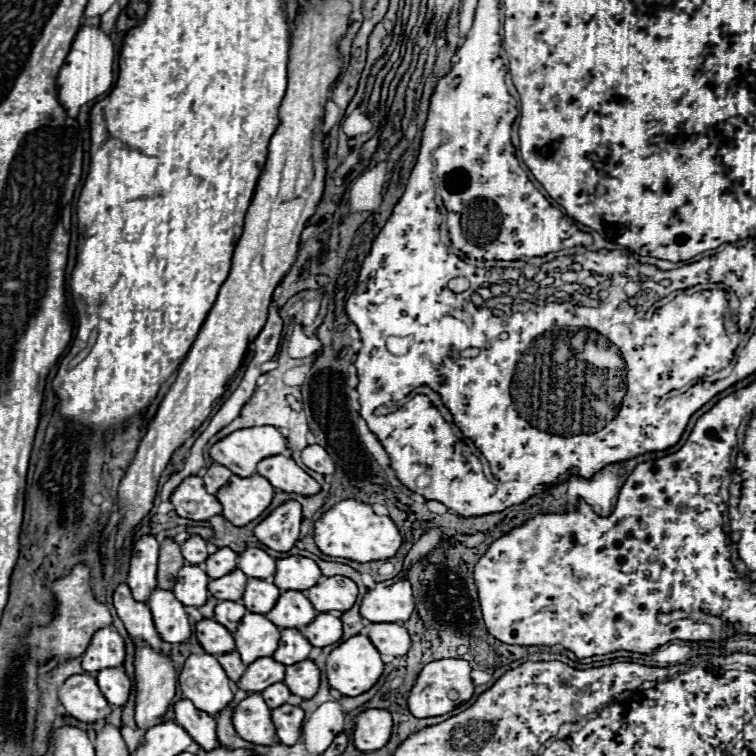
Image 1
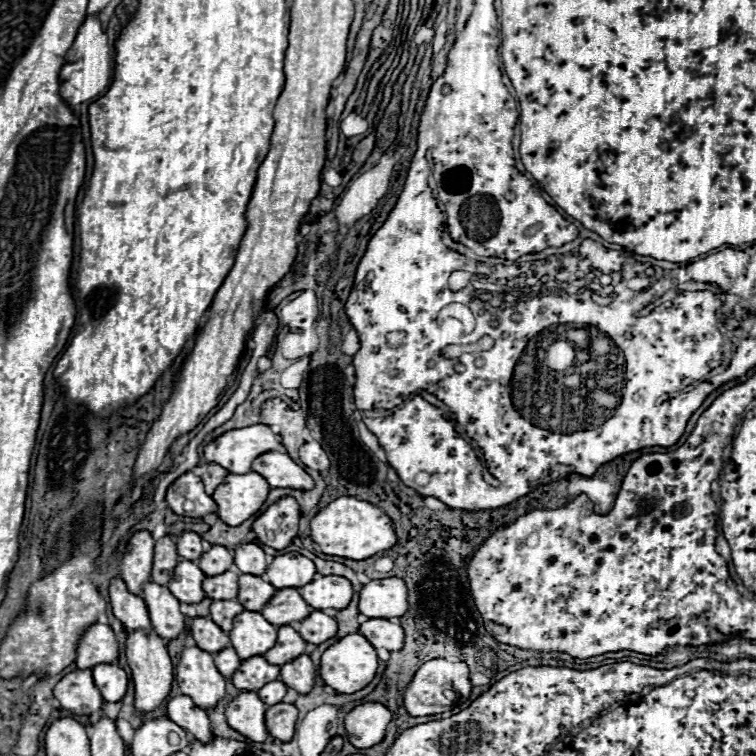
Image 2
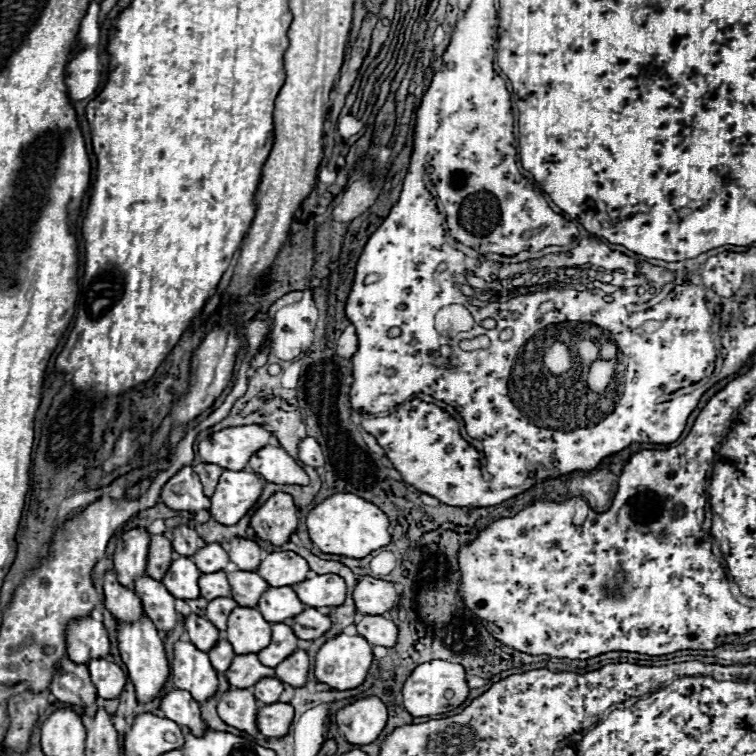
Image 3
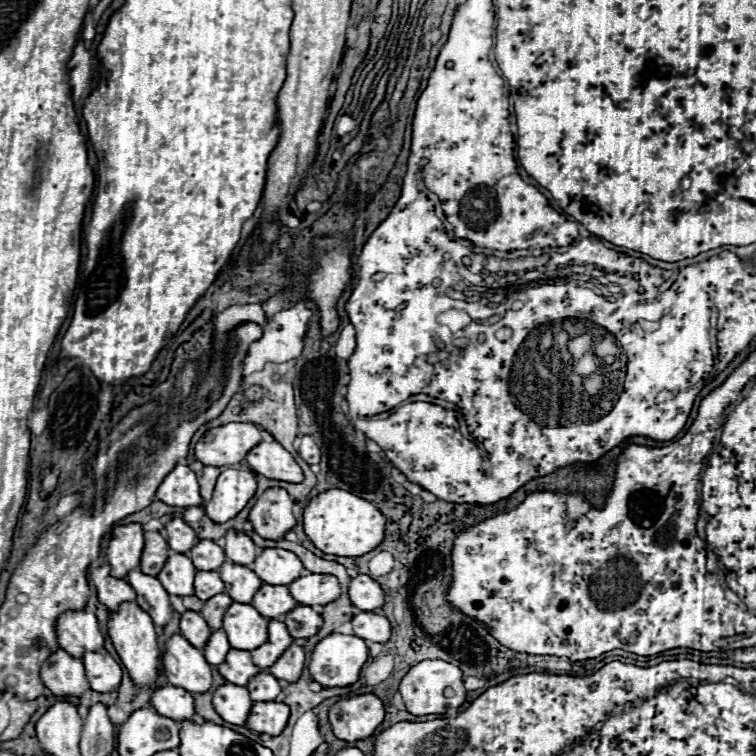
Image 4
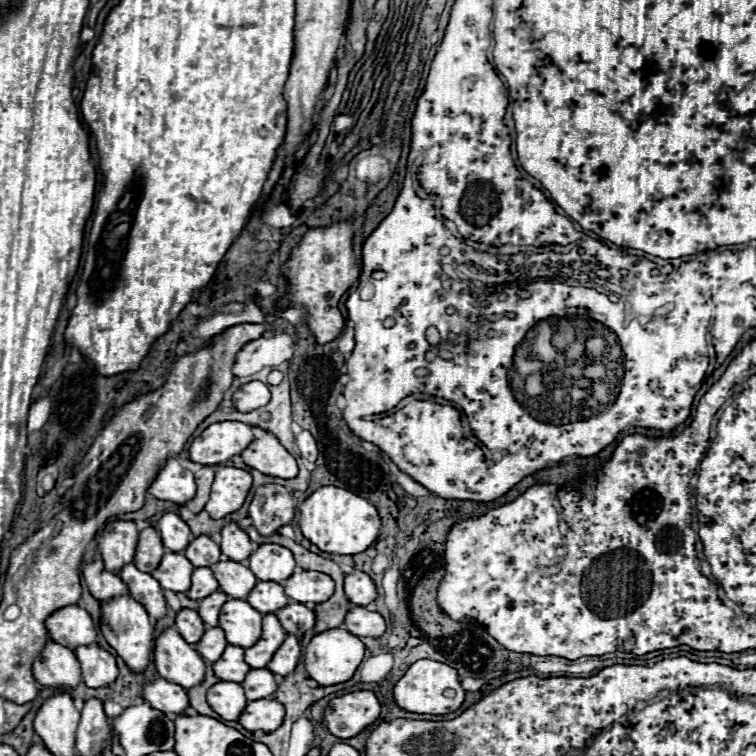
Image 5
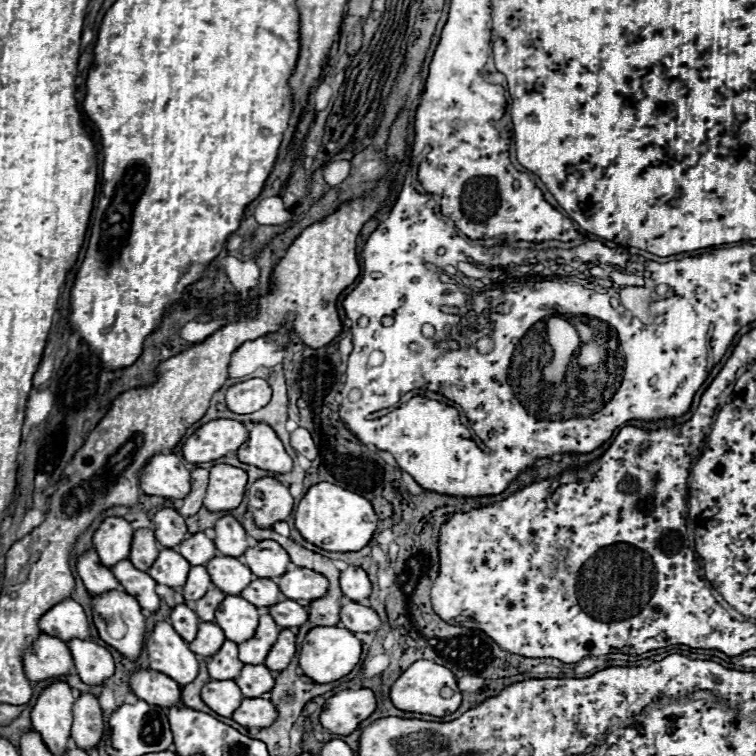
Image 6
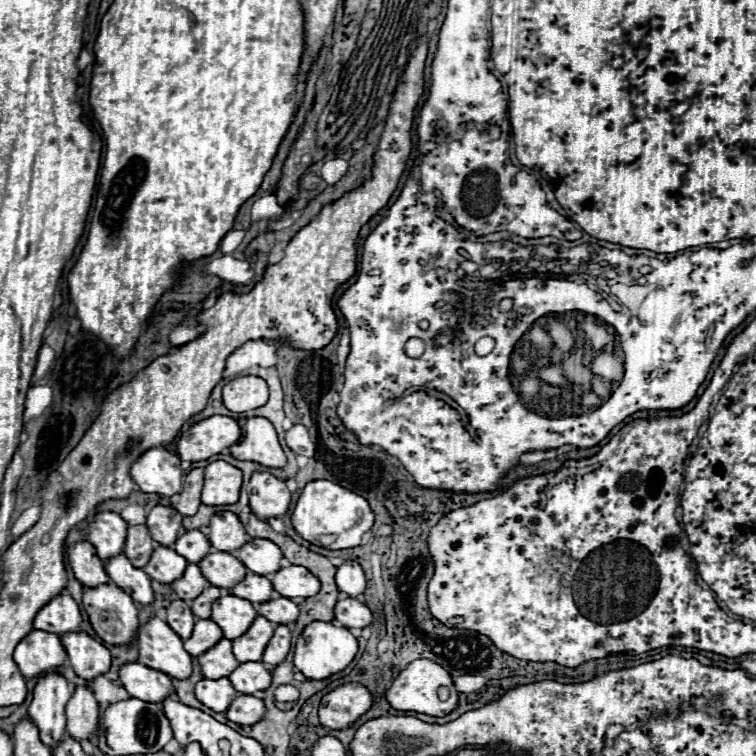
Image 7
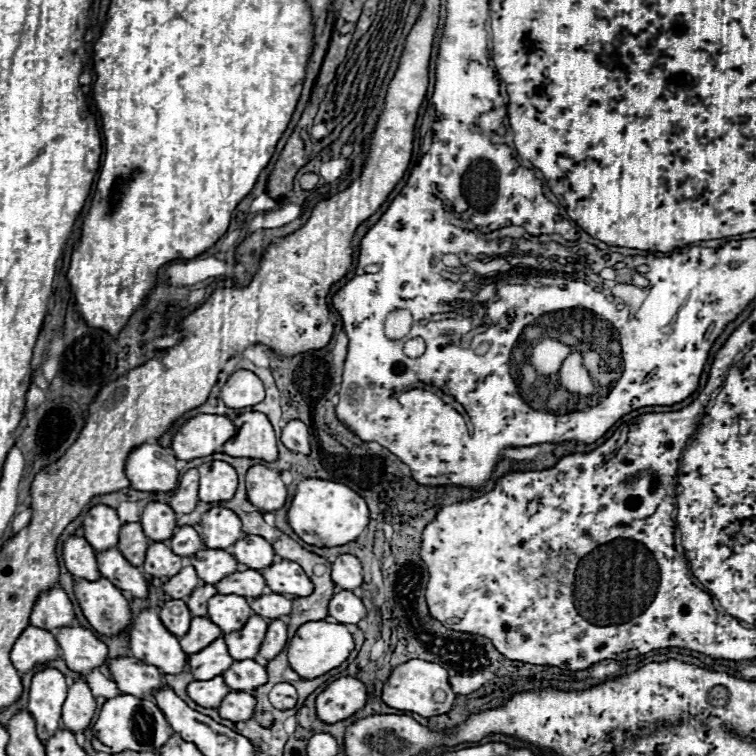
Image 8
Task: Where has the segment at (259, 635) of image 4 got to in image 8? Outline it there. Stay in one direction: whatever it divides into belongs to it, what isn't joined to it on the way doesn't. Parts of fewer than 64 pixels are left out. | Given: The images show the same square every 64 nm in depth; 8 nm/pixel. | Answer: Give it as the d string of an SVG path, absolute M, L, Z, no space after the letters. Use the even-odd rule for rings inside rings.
M216 594L208 600L208 618L222 628L224 634L238 632L252 616L246 598L236 594Z

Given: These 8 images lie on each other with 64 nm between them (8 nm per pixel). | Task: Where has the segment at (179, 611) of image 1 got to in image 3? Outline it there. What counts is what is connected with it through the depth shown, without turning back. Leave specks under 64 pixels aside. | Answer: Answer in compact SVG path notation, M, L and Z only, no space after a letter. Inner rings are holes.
M142 576L140 580L136 580L136 592L146 594L146 596L140 596L140 600L142 600L146 616L154 622L154 626L164 634L172 632L180 616L174 608L176 598L164 588L164 584L148 576Z

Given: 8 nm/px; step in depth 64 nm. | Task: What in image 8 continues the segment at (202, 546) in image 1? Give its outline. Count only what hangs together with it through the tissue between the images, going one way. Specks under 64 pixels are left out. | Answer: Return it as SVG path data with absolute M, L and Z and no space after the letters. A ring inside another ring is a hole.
M152 502L146 506L142 520L140 520L144 534L154 542L166 542L174 536L176 524L176 512L162 502Z

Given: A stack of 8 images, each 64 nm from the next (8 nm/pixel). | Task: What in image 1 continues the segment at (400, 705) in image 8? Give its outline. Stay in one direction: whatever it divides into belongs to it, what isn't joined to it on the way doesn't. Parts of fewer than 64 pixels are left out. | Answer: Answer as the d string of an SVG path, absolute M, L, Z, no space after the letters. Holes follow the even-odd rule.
M442 658L442 660L434 660L430 664L426 664L414 684L414 688L410 690L408 696L408 708L416 718L434 718L434 716L442 716L448 714L456 708L456 702L448 698L450 690L458 690L460 692L460 700L468 702L474 694L474 684L470 678L470 664L466 660L460 658Z

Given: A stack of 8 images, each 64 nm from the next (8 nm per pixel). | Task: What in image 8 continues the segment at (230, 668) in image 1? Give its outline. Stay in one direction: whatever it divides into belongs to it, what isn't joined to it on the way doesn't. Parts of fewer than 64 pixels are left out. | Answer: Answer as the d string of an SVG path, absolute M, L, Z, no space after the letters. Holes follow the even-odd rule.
M194 616L190 622L190 630L186 636L180 638L180 646L186 654L196 654L204 650L208 644L212 644L216 638L222 636L222 630L212 624L208 618Z

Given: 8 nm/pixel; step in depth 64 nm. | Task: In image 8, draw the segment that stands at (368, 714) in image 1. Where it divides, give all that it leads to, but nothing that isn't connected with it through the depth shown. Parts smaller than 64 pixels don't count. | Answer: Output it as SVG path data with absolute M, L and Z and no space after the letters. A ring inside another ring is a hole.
M340 678L316 698L316 714L324 724L348 720L364 706L366 686L356 678Z

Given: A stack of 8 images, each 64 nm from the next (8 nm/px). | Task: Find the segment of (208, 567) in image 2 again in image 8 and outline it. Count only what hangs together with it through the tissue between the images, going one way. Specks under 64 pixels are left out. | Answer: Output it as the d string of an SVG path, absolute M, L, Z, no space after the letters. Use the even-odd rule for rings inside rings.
M182 526L176 530L176 534L170 538L170 548L178 556L192 558L196 552L206 550L206 544L202 542L200 534L192 526Z

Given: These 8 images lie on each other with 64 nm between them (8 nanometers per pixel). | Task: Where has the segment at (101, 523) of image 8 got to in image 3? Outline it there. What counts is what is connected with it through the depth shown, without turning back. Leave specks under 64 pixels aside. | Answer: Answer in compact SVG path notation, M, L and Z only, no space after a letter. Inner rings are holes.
M134 528L122 534L122 546L114 554L114 572L120 584L134 590L134 582L146 576L150 534L146 528Z

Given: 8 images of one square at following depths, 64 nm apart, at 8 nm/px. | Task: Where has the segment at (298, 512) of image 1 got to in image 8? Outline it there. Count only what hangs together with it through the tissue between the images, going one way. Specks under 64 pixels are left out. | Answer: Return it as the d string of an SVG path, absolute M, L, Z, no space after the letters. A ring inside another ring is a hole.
M252 466L246 474L248 500L258 512L278 512L286 504L286 486L282 478L264 466Z

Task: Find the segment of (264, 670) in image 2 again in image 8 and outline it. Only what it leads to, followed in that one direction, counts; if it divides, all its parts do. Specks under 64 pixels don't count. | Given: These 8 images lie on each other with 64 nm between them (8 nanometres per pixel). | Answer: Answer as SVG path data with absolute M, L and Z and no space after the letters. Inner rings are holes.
M218 638L208 648L188 656L188 664L196 680L212 680L212 676L220 676L220 672L226 672L232 666L232 662L234 660L228 654L224 638Z

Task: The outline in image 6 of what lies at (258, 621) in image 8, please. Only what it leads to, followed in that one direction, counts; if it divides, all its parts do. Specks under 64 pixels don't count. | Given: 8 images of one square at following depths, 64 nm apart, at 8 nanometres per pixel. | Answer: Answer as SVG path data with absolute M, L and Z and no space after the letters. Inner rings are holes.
M262 614L254 638L238 646L240 660L244 664L264 664L268 652L278 640L278 634L280 634L280 626L274 622L274 618L270 614Z

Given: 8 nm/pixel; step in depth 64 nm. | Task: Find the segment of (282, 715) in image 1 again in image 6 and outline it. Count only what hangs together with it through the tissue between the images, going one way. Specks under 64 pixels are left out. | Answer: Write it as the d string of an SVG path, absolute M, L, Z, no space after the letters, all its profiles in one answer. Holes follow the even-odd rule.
M244 698L242 706L234 712L232 718L246 728L268 728L276 722L278 710L270 700Z

